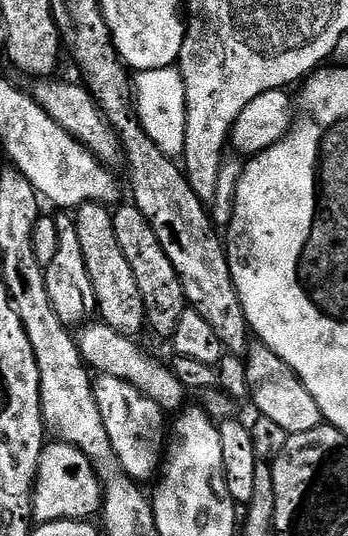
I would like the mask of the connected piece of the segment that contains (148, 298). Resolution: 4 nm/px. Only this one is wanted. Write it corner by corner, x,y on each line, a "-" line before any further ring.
133,203
125,204
115,207
112,212
116,242
124,258
128,260
128,266
132,266
136,286
142,295
143,304
146,305
148,328
166,338
173,337
180,314
188,308
186,295
182,292
182,281
178,279
172,262
168,262
145,214

